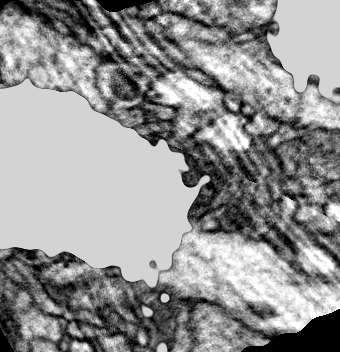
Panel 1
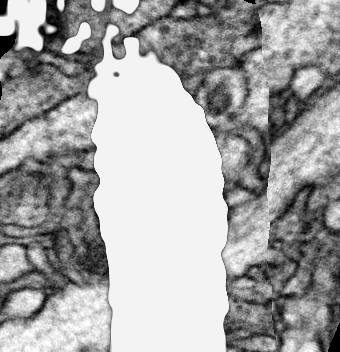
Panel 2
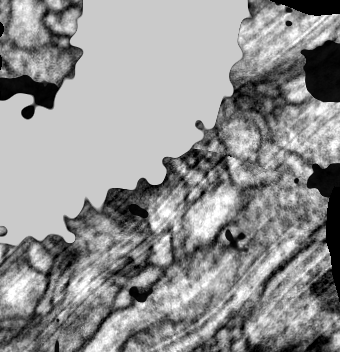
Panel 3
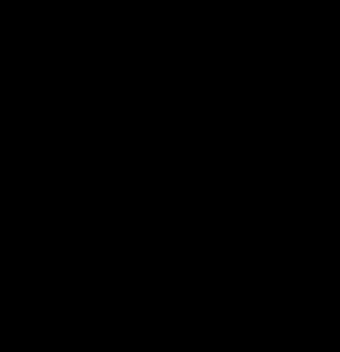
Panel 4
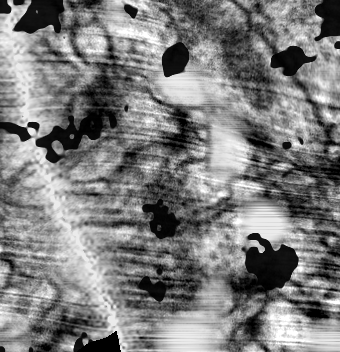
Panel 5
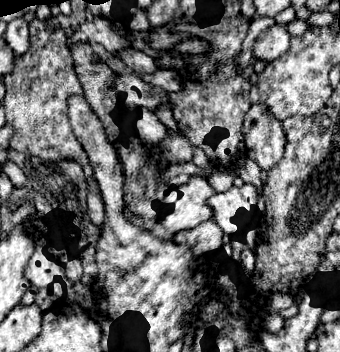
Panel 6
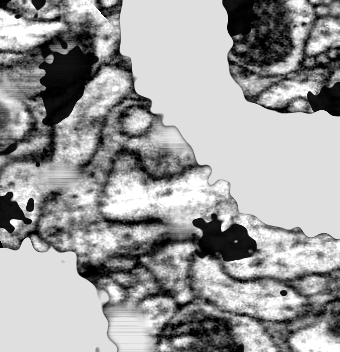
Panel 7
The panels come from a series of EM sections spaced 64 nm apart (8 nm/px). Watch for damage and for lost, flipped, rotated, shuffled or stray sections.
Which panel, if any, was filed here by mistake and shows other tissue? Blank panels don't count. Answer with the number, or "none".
7

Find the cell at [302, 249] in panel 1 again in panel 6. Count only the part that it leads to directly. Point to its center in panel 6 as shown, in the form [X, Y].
[21, 326]

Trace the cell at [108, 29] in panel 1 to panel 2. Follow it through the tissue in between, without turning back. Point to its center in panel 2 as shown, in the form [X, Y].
[242, 46]

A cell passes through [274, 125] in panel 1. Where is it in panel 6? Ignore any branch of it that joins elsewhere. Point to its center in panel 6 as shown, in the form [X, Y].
[206, 239]

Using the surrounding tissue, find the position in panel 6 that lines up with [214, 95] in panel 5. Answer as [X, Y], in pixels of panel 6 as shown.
[278, 179]

